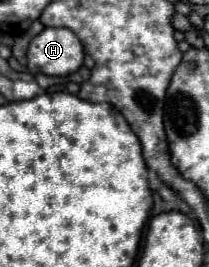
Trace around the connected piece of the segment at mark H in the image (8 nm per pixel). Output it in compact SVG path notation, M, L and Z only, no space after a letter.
M47 27L31 39L27 69L45 75L71 75L83 65L83 45L71 29Z

